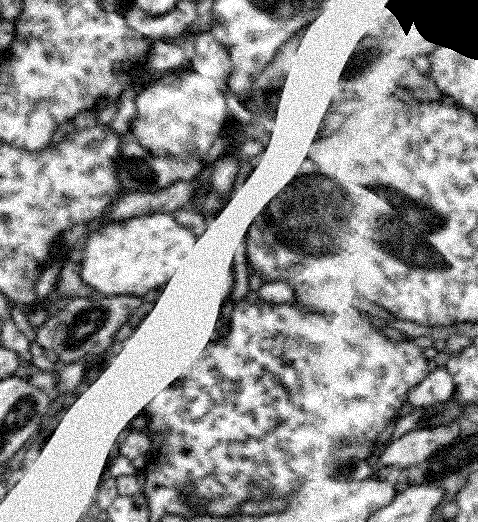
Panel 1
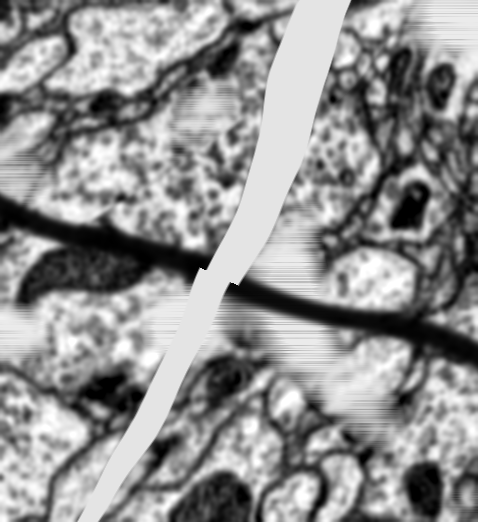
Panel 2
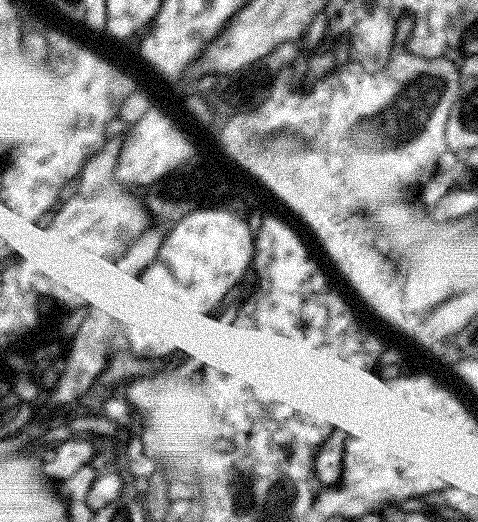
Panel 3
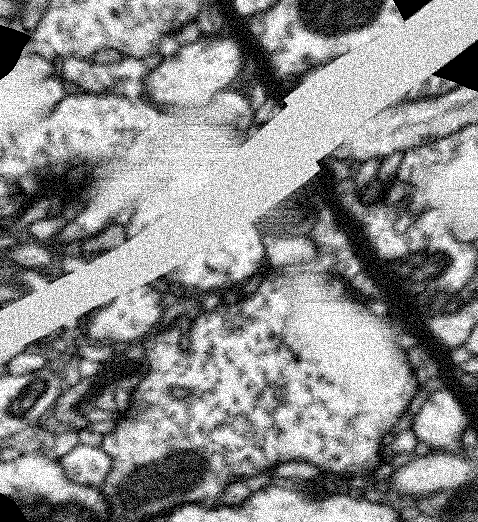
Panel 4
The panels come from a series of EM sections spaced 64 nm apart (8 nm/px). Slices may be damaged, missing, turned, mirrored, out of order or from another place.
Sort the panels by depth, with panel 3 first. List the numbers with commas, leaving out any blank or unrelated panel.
3, 4, 2, 1

